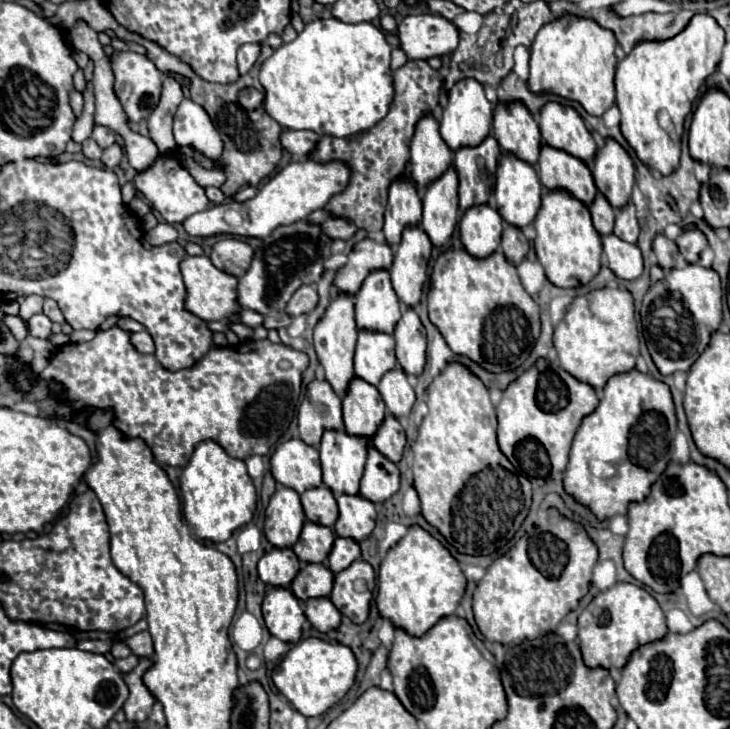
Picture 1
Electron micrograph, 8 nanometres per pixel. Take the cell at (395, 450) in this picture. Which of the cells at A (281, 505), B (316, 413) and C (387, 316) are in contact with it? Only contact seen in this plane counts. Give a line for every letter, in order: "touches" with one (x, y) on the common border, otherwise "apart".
A: apart
B: apart
C: apart

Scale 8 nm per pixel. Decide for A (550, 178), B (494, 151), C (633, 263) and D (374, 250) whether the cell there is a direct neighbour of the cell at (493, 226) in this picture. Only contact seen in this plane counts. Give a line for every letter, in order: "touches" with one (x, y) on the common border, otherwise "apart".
A: apart
B: touches (475, 205)
C: apart
D: apart

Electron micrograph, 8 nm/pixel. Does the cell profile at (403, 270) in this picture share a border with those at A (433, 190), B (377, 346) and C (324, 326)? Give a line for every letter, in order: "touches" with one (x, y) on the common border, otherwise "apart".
A: touches (426, 235)
B: apart
C: apart

